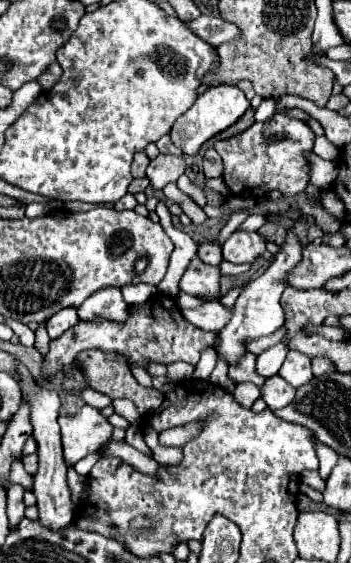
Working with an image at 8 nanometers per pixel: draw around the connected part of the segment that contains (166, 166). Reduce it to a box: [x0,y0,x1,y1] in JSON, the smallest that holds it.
[146,156,186,190]

